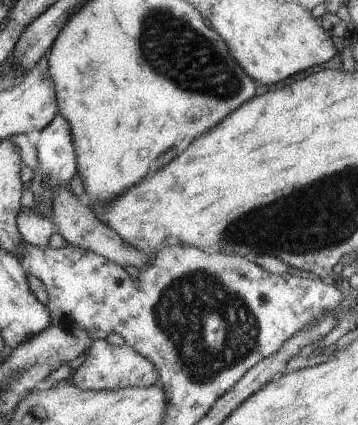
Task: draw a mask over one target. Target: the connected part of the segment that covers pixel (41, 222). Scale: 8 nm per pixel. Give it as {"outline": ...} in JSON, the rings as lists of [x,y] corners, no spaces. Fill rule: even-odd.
{"outline":[[[22,207],[16,219],[17,229],[25,243],[35,247],[48,247],[51,235],[56,233],[55,226],[49,218],[39,217],[33,209]]]}

